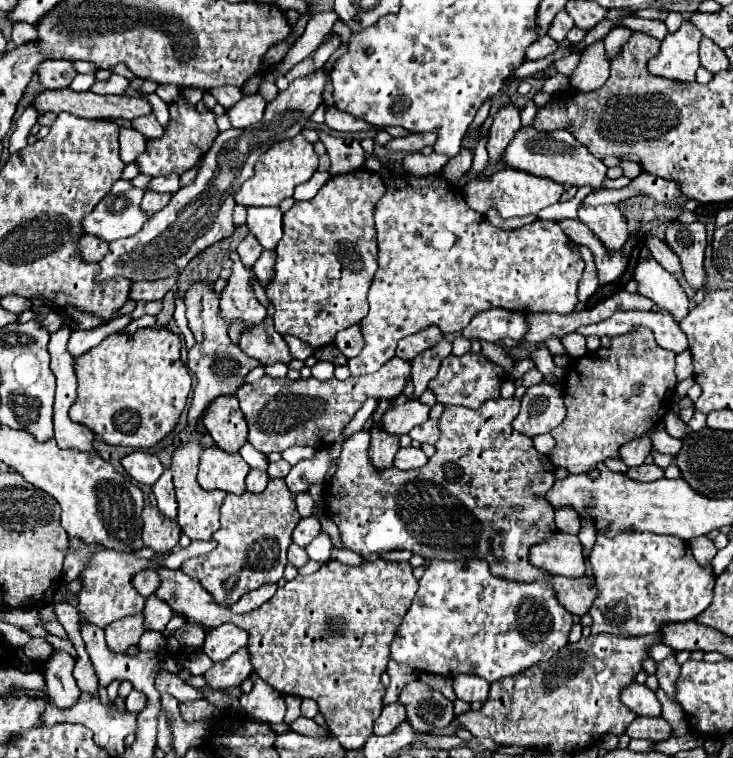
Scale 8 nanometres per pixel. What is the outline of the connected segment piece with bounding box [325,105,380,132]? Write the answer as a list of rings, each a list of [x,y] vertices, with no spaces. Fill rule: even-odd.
[[[334,105],[327,109],[325,114],[325,124],[332,130],[341,132],[356,132],[379,128],[366,124],[363,120],[358,120],[352,115],[338,110]]]

